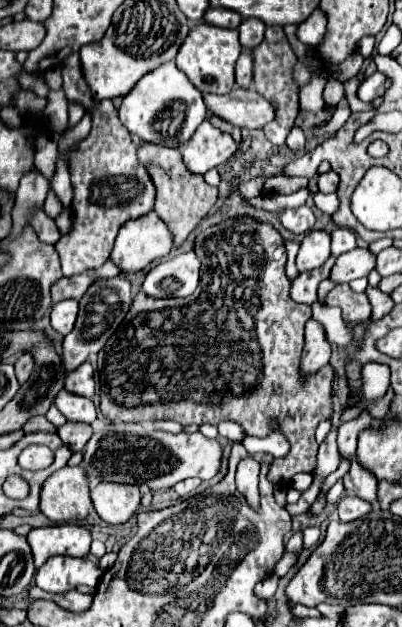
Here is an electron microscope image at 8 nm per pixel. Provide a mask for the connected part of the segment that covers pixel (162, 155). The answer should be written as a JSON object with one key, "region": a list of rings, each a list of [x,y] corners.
{"region":[[[141,142],[137,148],[137,158],[147,168],[155,184],[155,190],[157,190],[155,212],[159,214],[159,218],[163,218],[163,222],[167,222],[169,230],[173,232],[175,246],[179,246],[193,232],[193,228],[207,216],[207,212],[215,206],[217,188],[209,186],[201,174],[189,172],[187,166],[183,166],[183,160],[179,158],[179,152],[175,148]]]}

